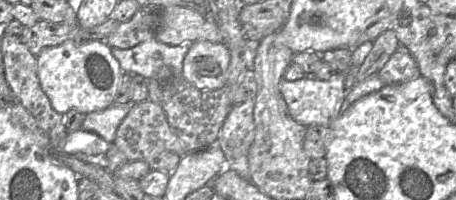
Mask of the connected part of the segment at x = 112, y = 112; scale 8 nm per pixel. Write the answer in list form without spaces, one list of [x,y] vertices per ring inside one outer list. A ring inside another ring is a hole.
[[[133,102],[113,104],[110,107],[86,114],[82,128],[96,133],[107,142],[113,142],[117,128],[133,106]]]

